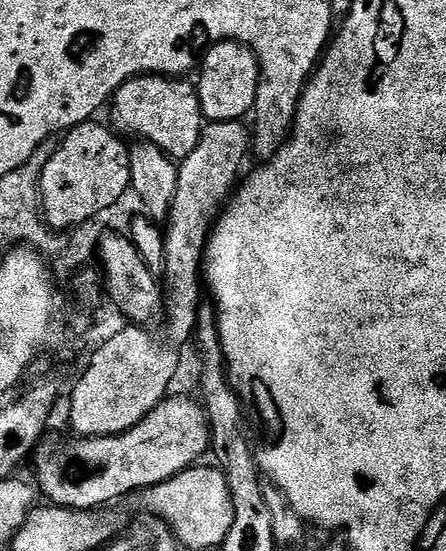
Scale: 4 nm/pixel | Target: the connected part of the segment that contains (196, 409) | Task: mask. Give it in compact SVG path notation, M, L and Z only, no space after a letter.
M174 395L163 398L137 426L119 435L48 438L40 442L38 490L42 494L44 491L56 507L94 511L196 466L202 460L199 458L208 454L211 426L198 398Z

